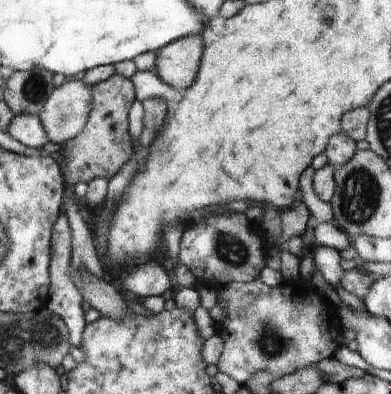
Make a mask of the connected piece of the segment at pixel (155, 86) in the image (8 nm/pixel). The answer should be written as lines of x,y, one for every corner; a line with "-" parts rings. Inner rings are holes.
136,71
130,79
134,86
137,101
143,102
150,98
163,98
163,100
169,100
169,102
173,100
173,102
180,103
184,97
183,90
169,86
155,72

